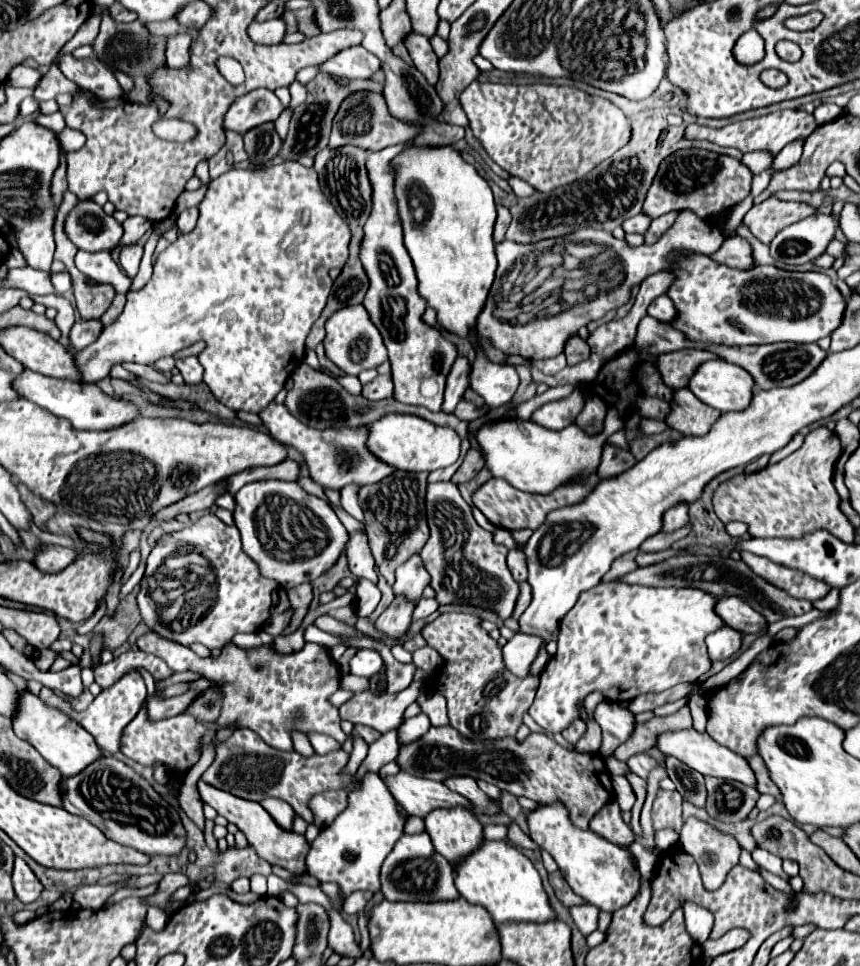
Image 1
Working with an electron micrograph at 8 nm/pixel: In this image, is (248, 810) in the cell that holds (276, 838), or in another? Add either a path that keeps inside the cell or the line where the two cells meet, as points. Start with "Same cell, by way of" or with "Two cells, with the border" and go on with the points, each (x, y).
Same cell, by way of (259, 826)

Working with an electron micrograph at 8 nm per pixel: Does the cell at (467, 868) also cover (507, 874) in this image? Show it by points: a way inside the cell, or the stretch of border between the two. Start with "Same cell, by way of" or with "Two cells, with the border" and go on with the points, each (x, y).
Same cell, by way of (487, 876)

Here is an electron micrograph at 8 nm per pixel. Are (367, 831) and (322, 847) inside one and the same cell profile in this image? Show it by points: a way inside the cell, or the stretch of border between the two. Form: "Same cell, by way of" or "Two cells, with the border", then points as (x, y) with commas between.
Same cell, by way of (327, 847)

